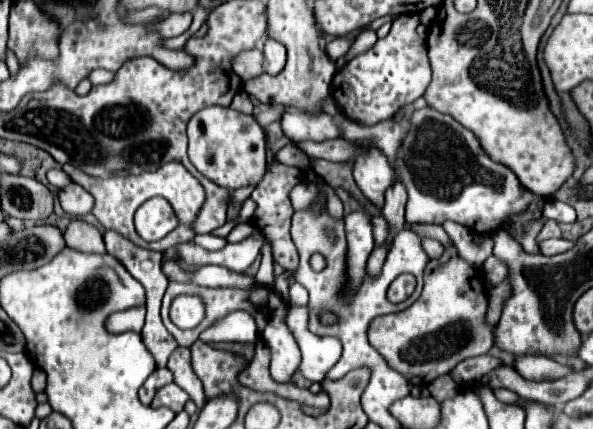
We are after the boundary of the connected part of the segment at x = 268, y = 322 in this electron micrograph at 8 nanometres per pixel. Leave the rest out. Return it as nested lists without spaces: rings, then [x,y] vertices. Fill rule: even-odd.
[[[169,282],[167,286],[167,292],[165,292],[165,298],[163,298],[163,306],[161,306],[161,318],[163,318],[163,324],[165,328],[175,336],[175,340],[179,342],[179,346],[191,346],[199,334],[213,326],[217,320],[225,318],[227,314],[231,312],[237,312],[237,310],[243,310],[243,312],[249,312],[255,322],[257,322],[257,332],[261,336],[261,340],[267,344],[267,348],[271,350],[271,376],[277,380],[277,382],[289,382],[291,376],[295,374],[298,366],[301,362],[301,353],[289,326],[287,326],[287,314],[289,314],[289,304],[277,296],[277,292],[273,288],[267,288],[267,286],[251,286],[247,290],[243,288],[205,288],[205,286],[199,286],[199,284],[193,284],[193,282],[185,282],[185,284],[179,284],[179,282]],[[173,292],[195,292],[197,296],[201,296],[205,302],[207,302],[207,316],[203,318],[203,322],[197,326],[197,328],[191,328],[191,330],[179,330],[179,328],[173,328],[173,322],[169,320],[169,306],[171,306],[171,300],[173,300]]]

